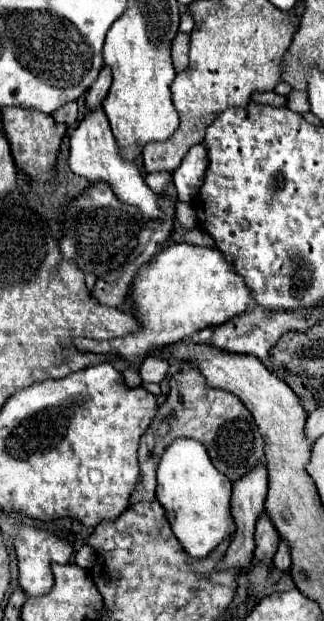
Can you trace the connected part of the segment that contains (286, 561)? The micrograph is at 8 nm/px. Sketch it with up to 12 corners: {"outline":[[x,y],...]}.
{"outline":[[280,541],[274,555],[274,567],[280,573],[290,569],[288,545]]}

